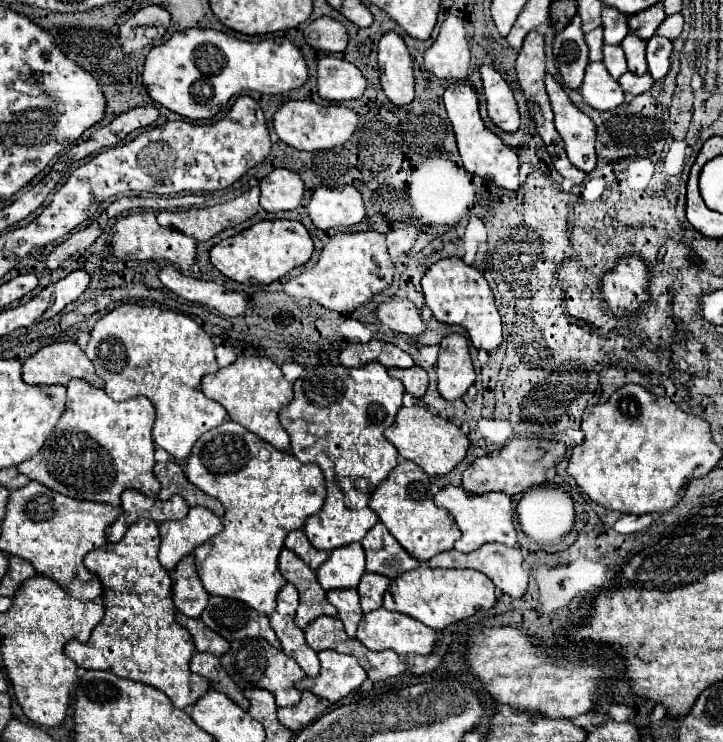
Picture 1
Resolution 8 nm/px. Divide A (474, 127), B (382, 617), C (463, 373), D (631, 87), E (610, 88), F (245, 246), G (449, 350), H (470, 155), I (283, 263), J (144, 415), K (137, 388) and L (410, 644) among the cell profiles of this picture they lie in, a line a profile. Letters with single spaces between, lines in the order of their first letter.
A H
B L
C G
D
E
F I
J
K

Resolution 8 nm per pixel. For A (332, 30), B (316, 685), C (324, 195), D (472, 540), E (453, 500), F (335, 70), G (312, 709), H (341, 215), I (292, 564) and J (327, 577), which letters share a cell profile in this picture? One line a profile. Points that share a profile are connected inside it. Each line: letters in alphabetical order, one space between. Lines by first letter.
A
B
C H
D E
F
G
I
J

